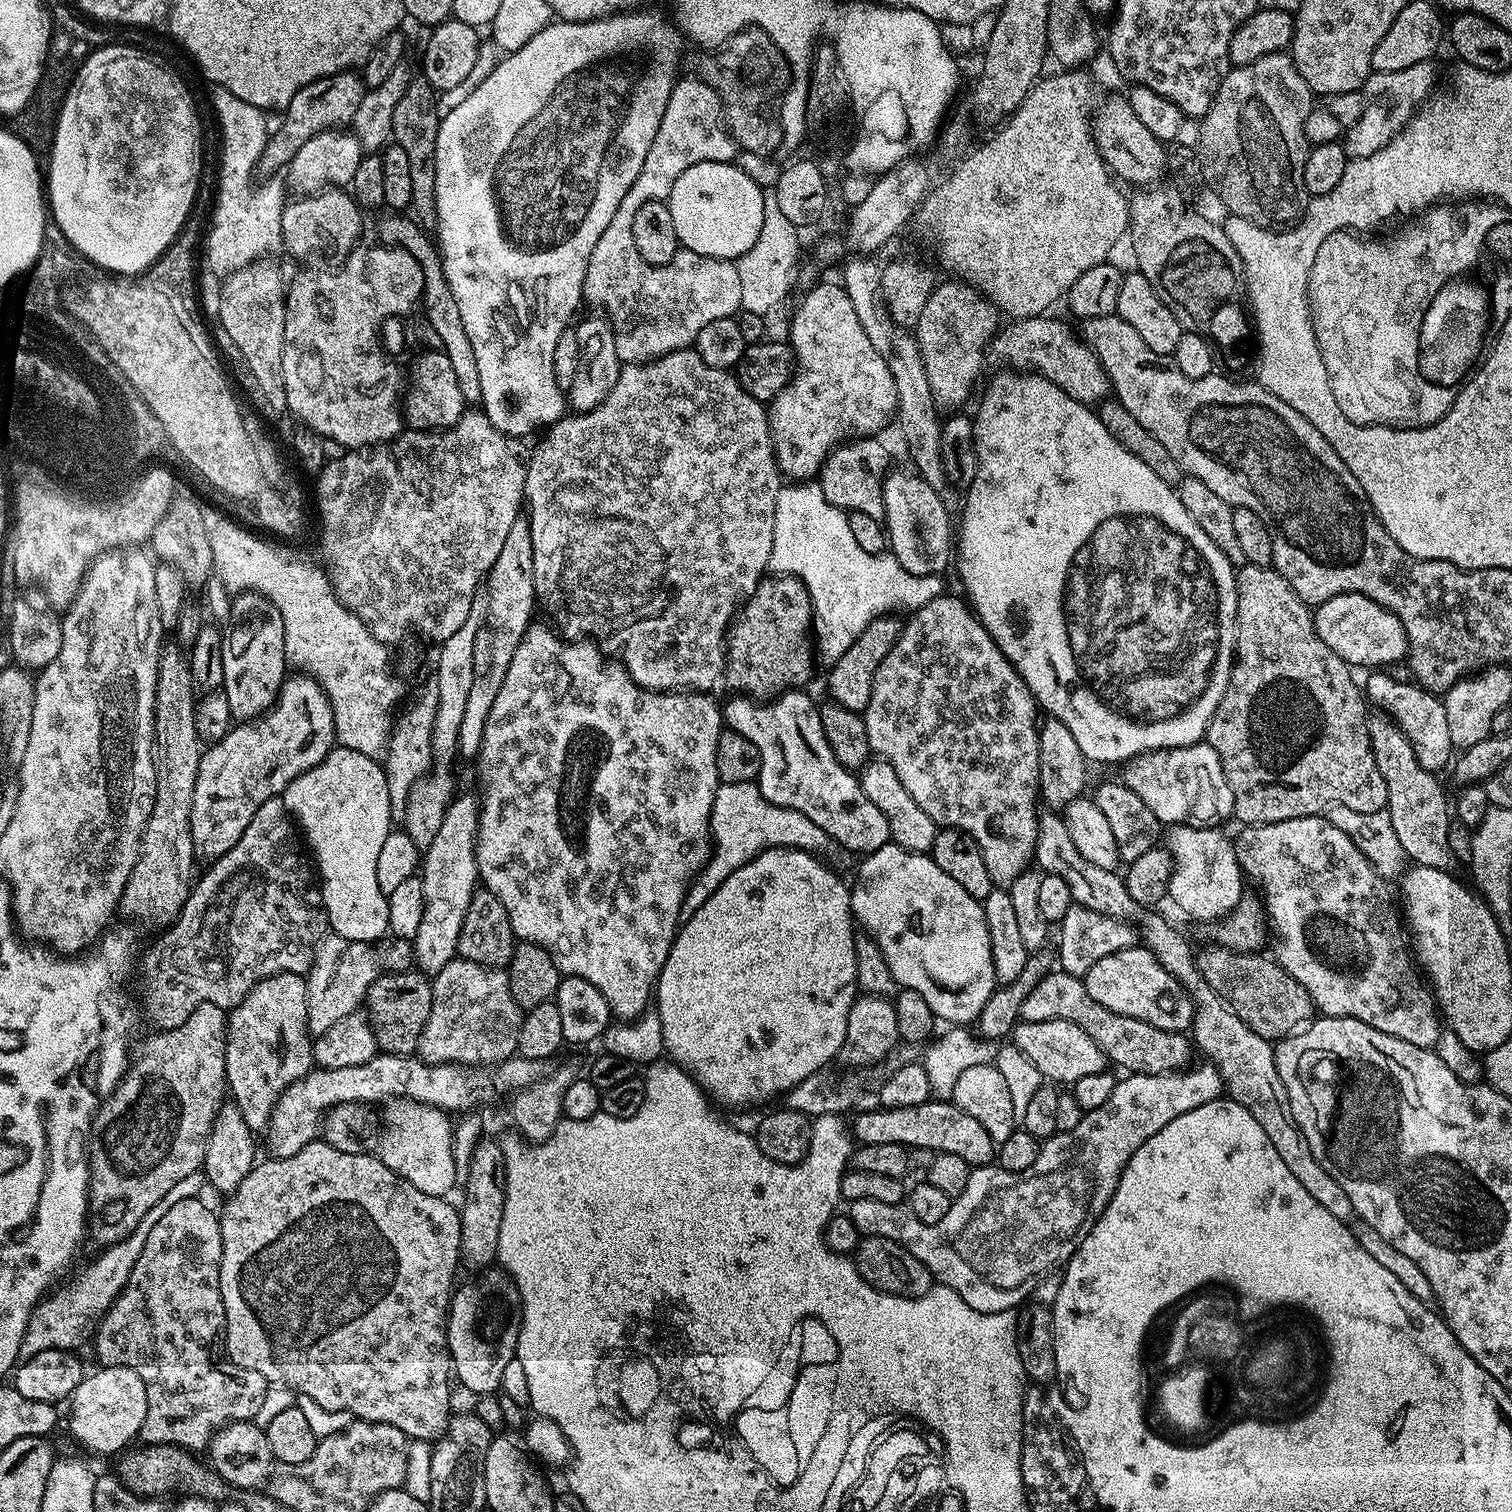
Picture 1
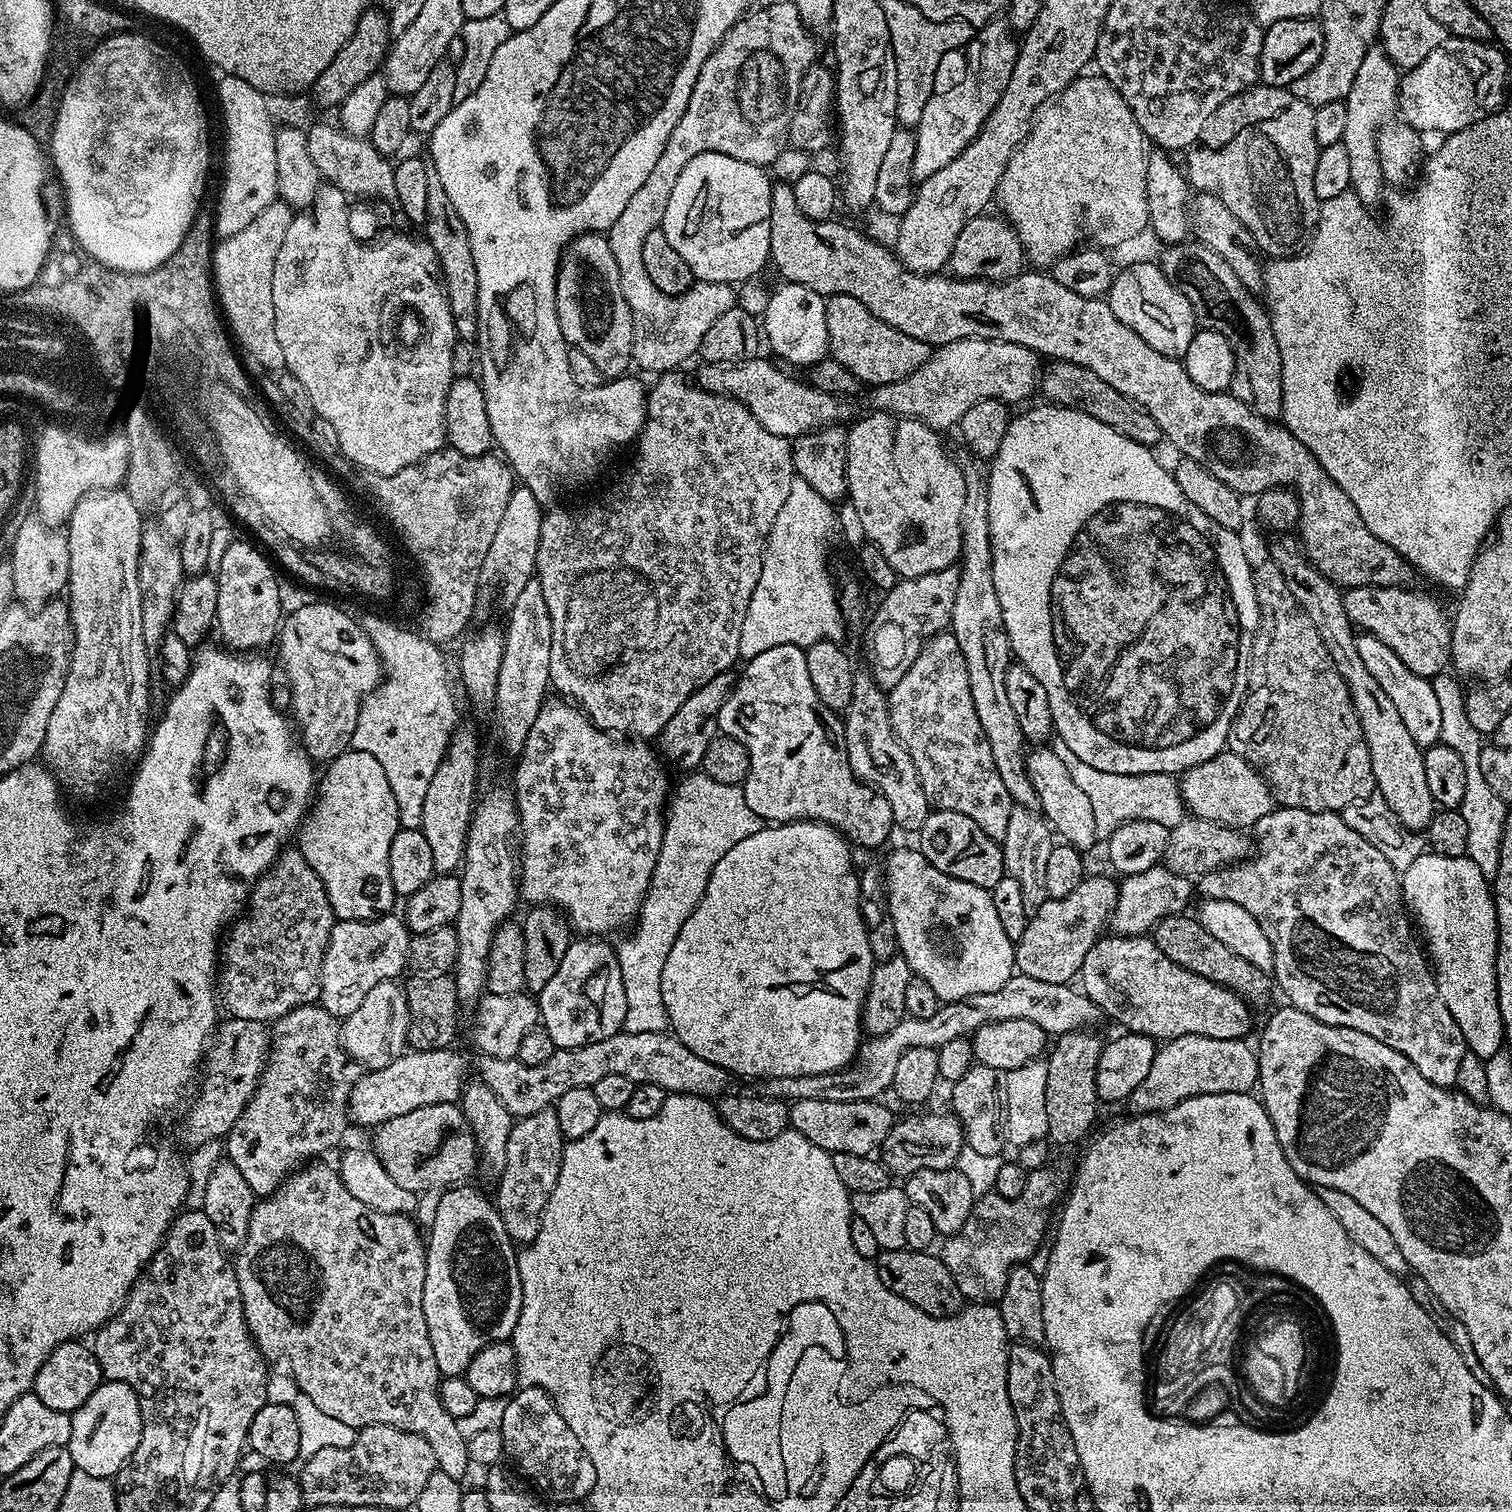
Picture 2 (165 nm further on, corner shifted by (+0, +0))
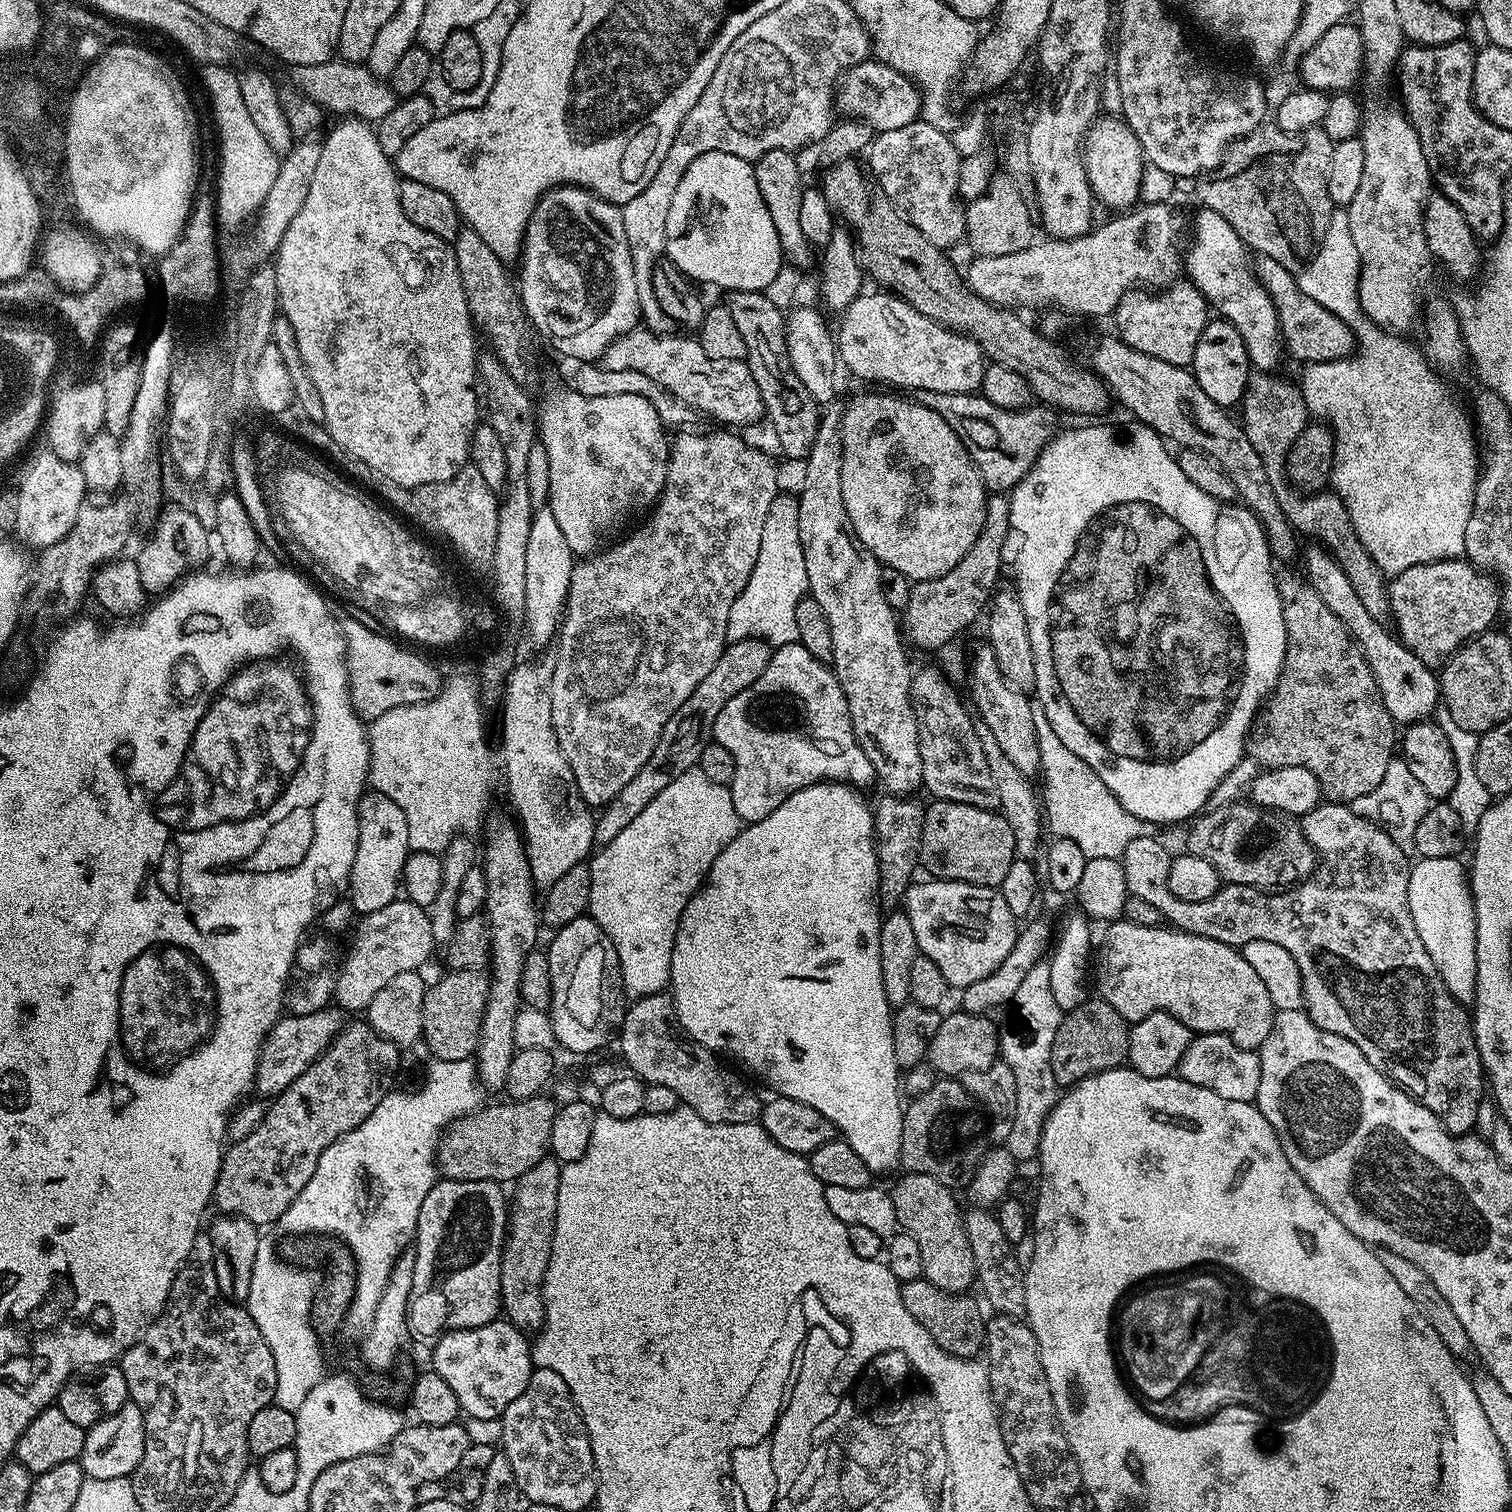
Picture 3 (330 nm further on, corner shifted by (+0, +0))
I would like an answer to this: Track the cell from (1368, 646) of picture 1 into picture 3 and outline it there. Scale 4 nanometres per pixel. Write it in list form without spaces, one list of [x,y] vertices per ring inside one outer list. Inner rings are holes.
[[[1467,559],[1435,560],[1429,564],[1410,566],[1388,580],[1388,610],[1390,620],[1396,623],[1395,635],[1429,668],[1443,666],[1467,640],[1481,636],[1493,627],[1496,614],[1501,611],[1500,586],[1495,576],[1476,568]]]

